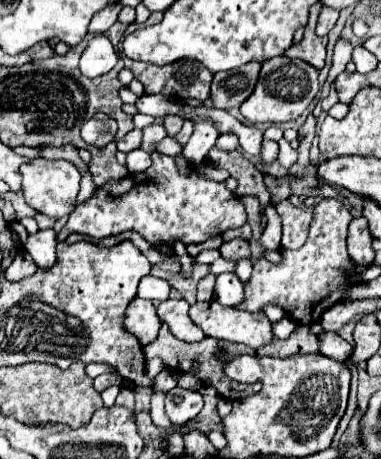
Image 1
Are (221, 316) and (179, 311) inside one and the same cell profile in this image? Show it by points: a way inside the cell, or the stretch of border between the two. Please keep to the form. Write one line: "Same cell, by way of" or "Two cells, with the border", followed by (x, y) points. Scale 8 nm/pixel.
Two cells, with the border (190, 306), (189, 317), (191, 317), (193, 323), (195, 323), (197, 327), (200, 327), (203, 330), (203, 333), (205, 333), (206, 336)

